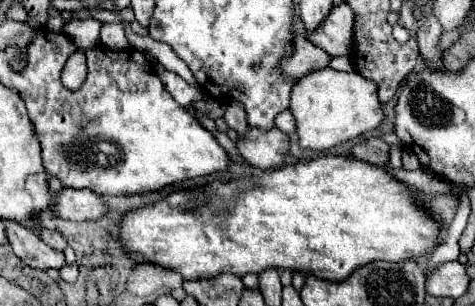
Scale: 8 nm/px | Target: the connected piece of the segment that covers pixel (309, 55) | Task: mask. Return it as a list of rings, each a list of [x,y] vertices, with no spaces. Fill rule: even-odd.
[[[298,33],[298,35],[294,37],[294,53],[292,53],[290,59],[284,59],[284,61],[280,63],[280,69],[282,69],[286,75],[290,75],[290,77],[300,79],[300,77],[304,77],[304,75],[310,73],[310,71],[328,67],[328,61],[330,61],[330,59],[332,59],[332,57],[330,57],[324,49],[312,45],[304,35]]]

